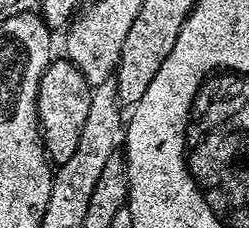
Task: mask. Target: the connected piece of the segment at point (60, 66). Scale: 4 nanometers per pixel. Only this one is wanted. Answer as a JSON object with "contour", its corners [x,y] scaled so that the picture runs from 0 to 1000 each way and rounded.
{"contour":[[[209,254],[181,320],[165,320],[141,456],[173,658],[209,719],[233,724],[293,684],[353,509],[365,399],[369,368],[353,333],[321,320],[281,254]]]}

